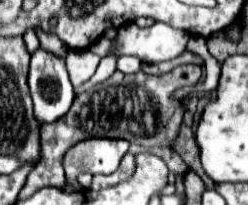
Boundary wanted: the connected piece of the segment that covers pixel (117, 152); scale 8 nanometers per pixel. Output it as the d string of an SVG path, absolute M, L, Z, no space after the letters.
M88 139L84 143L78 143L64 157L66 181L74 185L78 173L82 171L88 171L92 175L114 173L126 151L128 141L124 139Z

